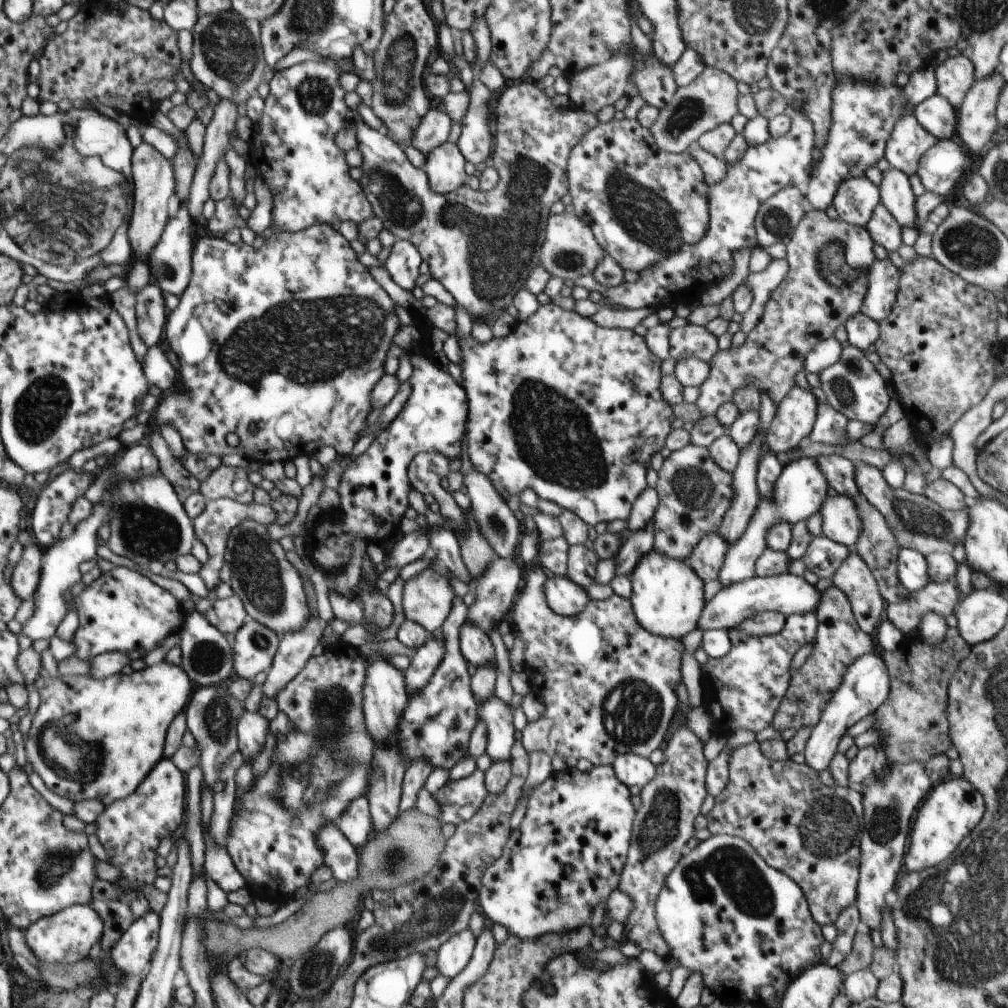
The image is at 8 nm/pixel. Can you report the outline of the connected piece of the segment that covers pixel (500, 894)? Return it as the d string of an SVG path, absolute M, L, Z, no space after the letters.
M598 766L592 770L580 772L576 767L567 768L566 771L558 774L554 773L544 783L541 783L531 792L528 800L528 807L524 820L518 830L512 832L508 842L504 845L502 856L492 863L489 869L486 869L481 878L480 894L478 895L478 907L486 918L492 922L500 923L505 926L510 934L516 935L520 939L539 939L549 936L552 933L564 933L584 927L584 924L591 923L594 907L601 901L606 902L609 895L618 887L620 876L624 871L625 863L629 850L633 832L633 821L635 820L636 811L631 802L631 793L629 789L618 780L615 776L613 766Z

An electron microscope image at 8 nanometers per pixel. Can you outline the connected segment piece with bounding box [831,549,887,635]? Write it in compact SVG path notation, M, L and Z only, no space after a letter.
M851 549L849 558L841 563L831 580L850 602L858 627L865 634L874 634L882 623L887 604L866 562Z

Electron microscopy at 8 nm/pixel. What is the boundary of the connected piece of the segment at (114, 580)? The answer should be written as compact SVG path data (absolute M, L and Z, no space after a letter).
M114 567L102 573L89 586L75 593L71 606L79 616L79 627L72 642L76 652L72 655L86 661L112 651L138 651L144 657L184 622L180 602L168 590L126 567Z

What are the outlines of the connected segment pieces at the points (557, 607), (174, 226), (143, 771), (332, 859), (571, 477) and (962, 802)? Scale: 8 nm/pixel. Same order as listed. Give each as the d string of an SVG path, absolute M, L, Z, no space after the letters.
M556 575L552 579L547 578L547 582L542 584L542 591L546 594L549 608L562 617L581 614L591 602L585 589L567 577Z
M187 202L177 203L177 206L173 209L175 212L173 220L167 225L158 246L149 255L149 263L153 268L154 283L160 285L164 294L174 294L178 298L187 289L188 282L191 281L193 274L193 266L190 266L190 258L193 258L192 250L195 250L195 248L192 246L192 236L190 236L190 224L192 224L192 220L190 220L190 214L188 214L186 205Z
M166 661L132 674L116 673L102 680L86 675L52 677L44 671L34 686L41 702L25 740L28 762L52 792L77 803L81 801L80 782L64 780L54 772L40 752L40 736L46 724L52 724L56 728L56 734L53 734L56 738L60 737L70 744L78 742L78 738L88 744L96 744L100 756L98 764L102 766L98 766L98 780L82 784L82 801L98 799L105 808L134 793L156 767L164 756L168 726L176 720L176 714L184 711L184 706L193 696L192 682L186 671Z
M326 823L318 831L317 845L323 854L323 864L333 872L338 881L358 882L360 876L360 854L334 823Z
M552 302L549 304L540 305L539 308L530 317L523 319L522 321L517 320L515 326L507 336L504 337L493 337L485 343L476 341L472 336L467 338L457 338L461 348L461 375L463 383L460 384L466 391L468 399L468 420L466 421L466 440L468 440L468 458L470 458L473 468L478 472L485 474L494 485L494 488L498 491L498 494L507 502L509 496L520 496L525 490L534 490L534 493L540 498L556 503L558 506L574 512L586 525L595 527L597 524L602 522L614 522L615 520L625 520L630 517L632 506L634 502L639 498L639 495L647 488L647 469L651 465L651 459L655 453L666 453L665 441L668 435L673 430L673 421L675 420L673 407L664 401L662 397L660 386L662 381L661 374L661 362L652 352L649 338L638 336L632 329L608 329L605 327L597 326L591 318L582 318L575 311L568 312L560 306L556 306Z
M954 776L951 780L934 786L916 811L911 826L904 860L908 871L918 873L928 866L946 862L982 821L984 814L985 803L982 794L962 777Z

